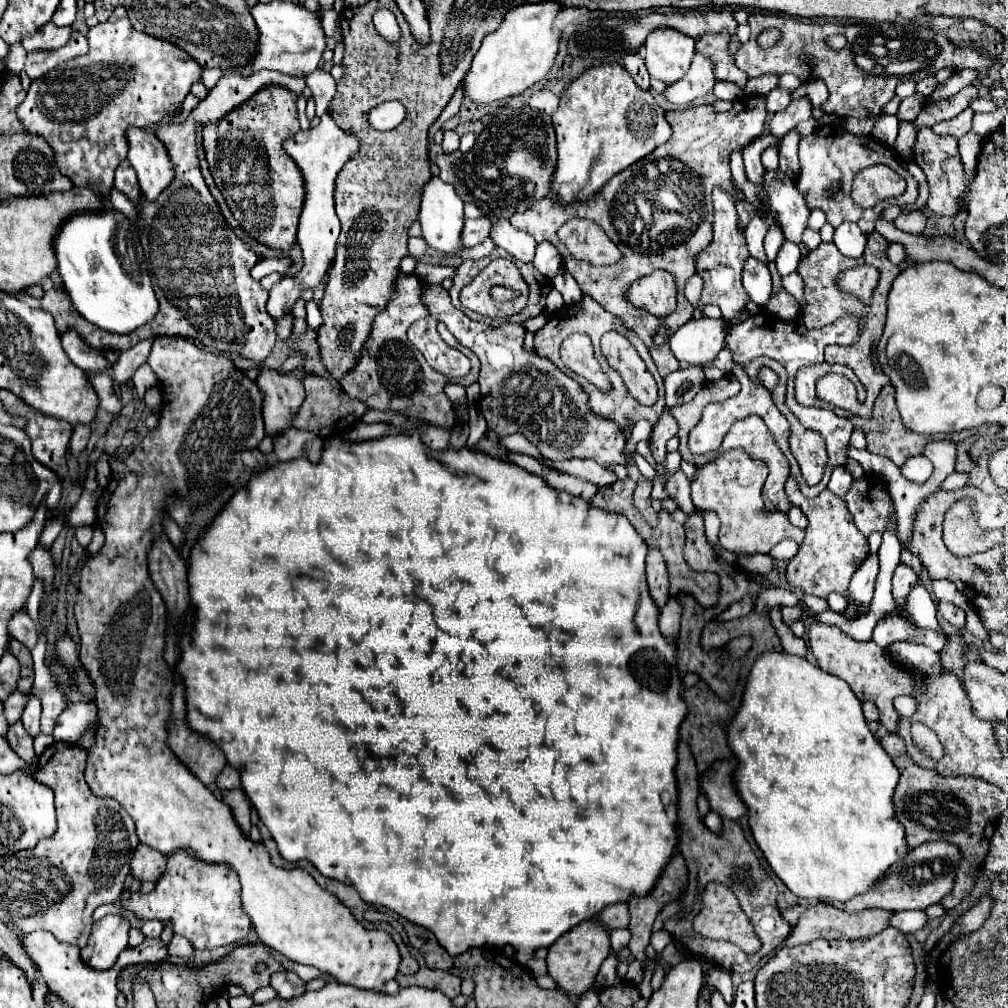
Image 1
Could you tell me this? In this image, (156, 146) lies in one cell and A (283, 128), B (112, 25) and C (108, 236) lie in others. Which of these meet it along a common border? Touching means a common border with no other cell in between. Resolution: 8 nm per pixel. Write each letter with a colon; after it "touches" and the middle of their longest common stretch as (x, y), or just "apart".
A: apart
B: touches (127, 139)
C: apart

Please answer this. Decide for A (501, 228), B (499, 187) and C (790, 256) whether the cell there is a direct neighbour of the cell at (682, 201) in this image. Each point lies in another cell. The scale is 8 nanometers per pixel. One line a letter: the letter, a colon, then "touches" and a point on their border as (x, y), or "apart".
A: touches (522, 231)
B: touches (528, 206)
C: apart

